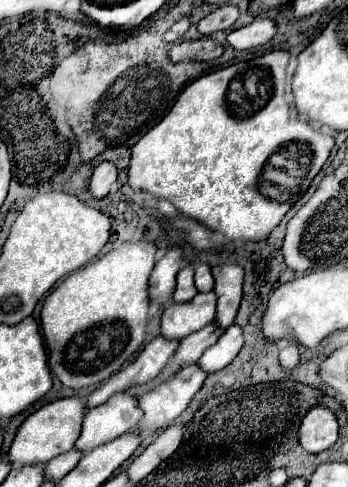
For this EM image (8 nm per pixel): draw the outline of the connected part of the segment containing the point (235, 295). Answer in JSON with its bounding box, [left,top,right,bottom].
[212,263,244,327]

